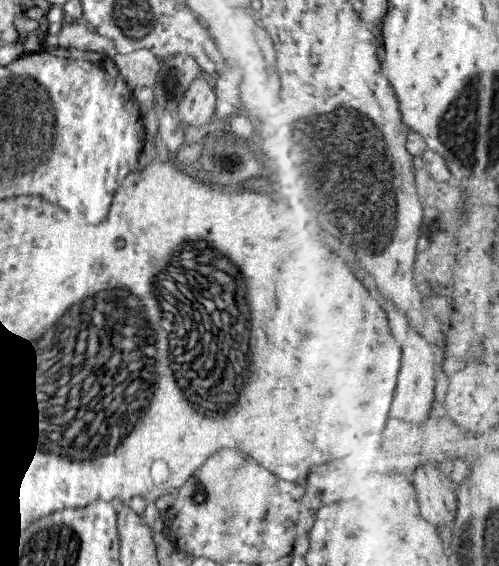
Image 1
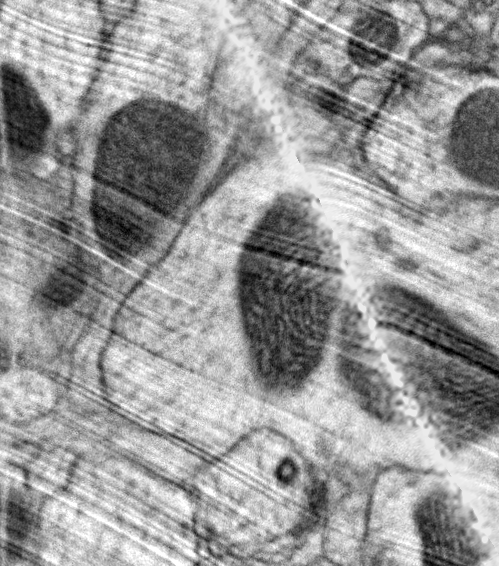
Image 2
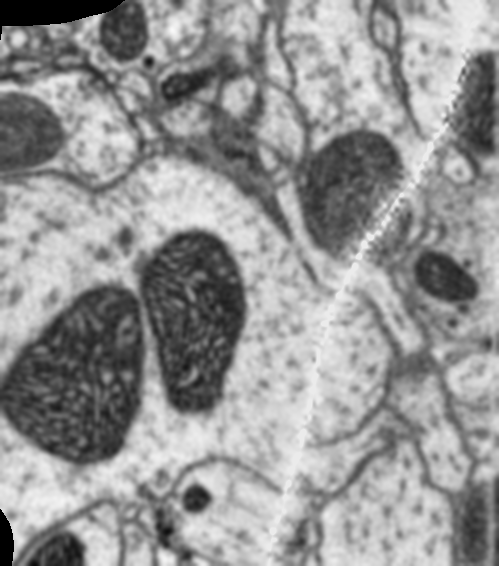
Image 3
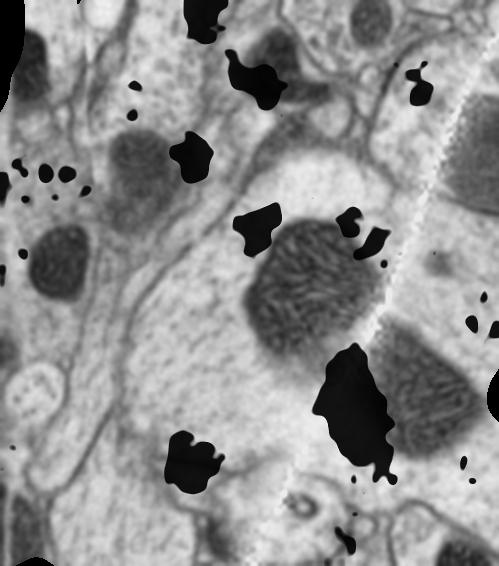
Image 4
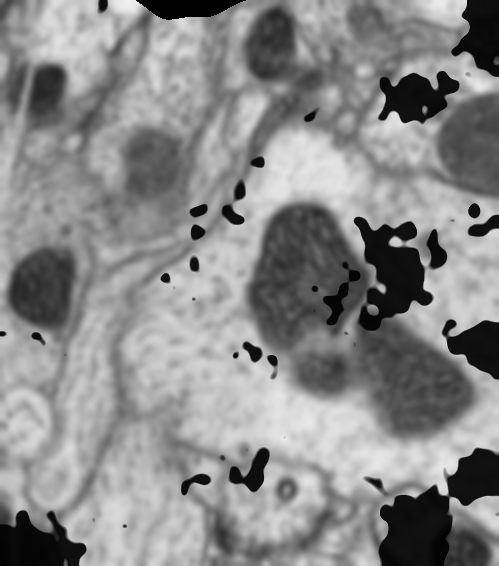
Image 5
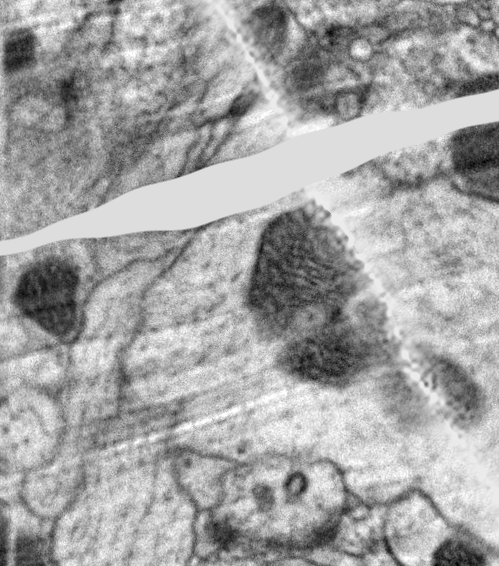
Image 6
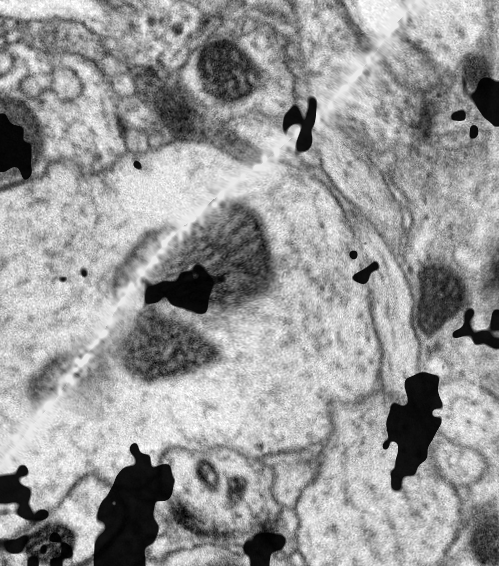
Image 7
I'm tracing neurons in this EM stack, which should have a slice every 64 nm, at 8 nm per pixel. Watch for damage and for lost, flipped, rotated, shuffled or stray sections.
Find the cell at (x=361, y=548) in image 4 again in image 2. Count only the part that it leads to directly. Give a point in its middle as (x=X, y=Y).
(x=303, y=555)

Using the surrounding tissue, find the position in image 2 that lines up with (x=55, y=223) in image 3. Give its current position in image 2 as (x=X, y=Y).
(x=460, y=248)

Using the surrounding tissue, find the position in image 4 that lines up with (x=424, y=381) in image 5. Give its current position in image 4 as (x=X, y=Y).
(x=427, y=391)

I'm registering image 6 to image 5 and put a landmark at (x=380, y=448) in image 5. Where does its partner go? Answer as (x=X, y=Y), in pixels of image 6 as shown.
(x=386, y=444)

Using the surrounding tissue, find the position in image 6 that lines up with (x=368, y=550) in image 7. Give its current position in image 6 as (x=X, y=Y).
(x=130, y=565)

